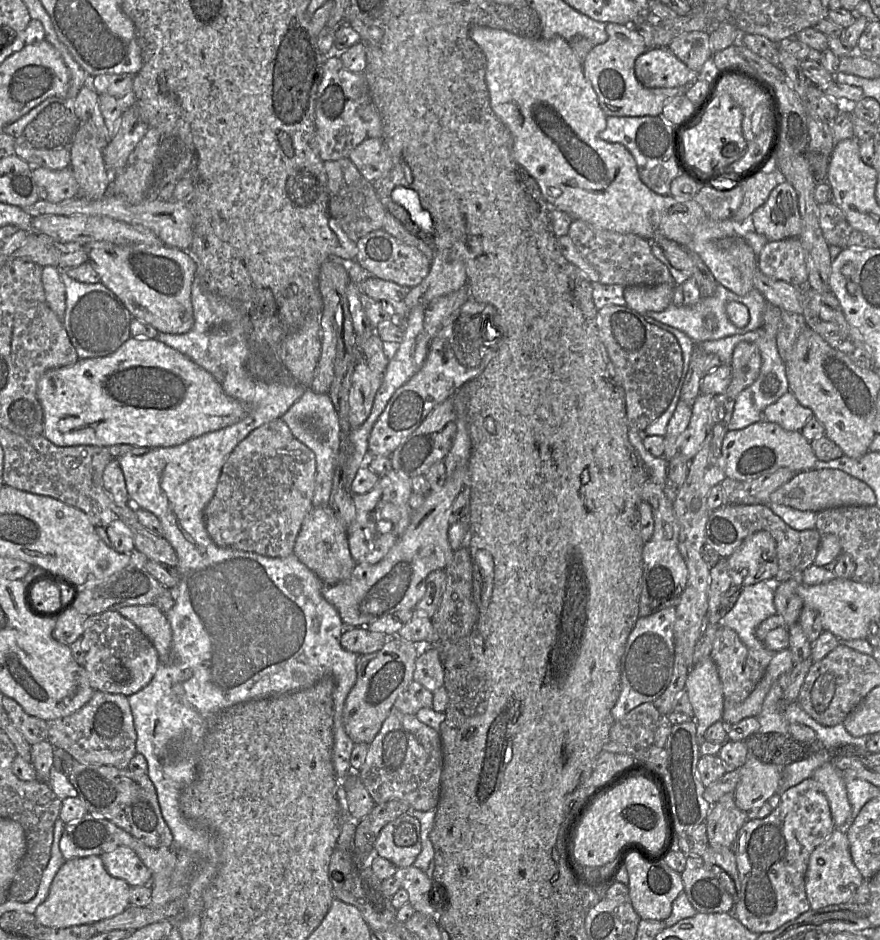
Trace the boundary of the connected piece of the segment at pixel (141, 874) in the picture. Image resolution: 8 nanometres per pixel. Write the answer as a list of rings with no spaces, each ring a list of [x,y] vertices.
[[[119,846],[110,852],[102,854],[100,857],[106,871],[111,876],[124,880],[130,887],[149,886],[152,872],[145,866],[131,848]]]

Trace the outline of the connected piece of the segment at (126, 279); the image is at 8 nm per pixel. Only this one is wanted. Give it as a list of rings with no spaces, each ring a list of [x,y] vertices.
[[[106,241],[89,243],[86,249],[88,262],[99,275],[100,283],[122,301],[133,318],[151,325],[158,333],[183,334],[191,330],[194,325],[191,292],[197,264],[189,252],[168,247],[163,243],[118,245]]]

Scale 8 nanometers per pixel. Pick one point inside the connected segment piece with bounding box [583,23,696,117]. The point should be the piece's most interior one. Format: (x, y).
(610, 67)

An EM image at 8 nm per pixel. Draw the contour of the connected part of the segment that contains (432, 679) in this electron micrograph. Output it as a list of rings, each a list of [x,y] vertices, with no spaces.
[[[434,645],[422,646],[416,659],[413,680],[434,692],[444,686],[444,674],[440,650]]]

